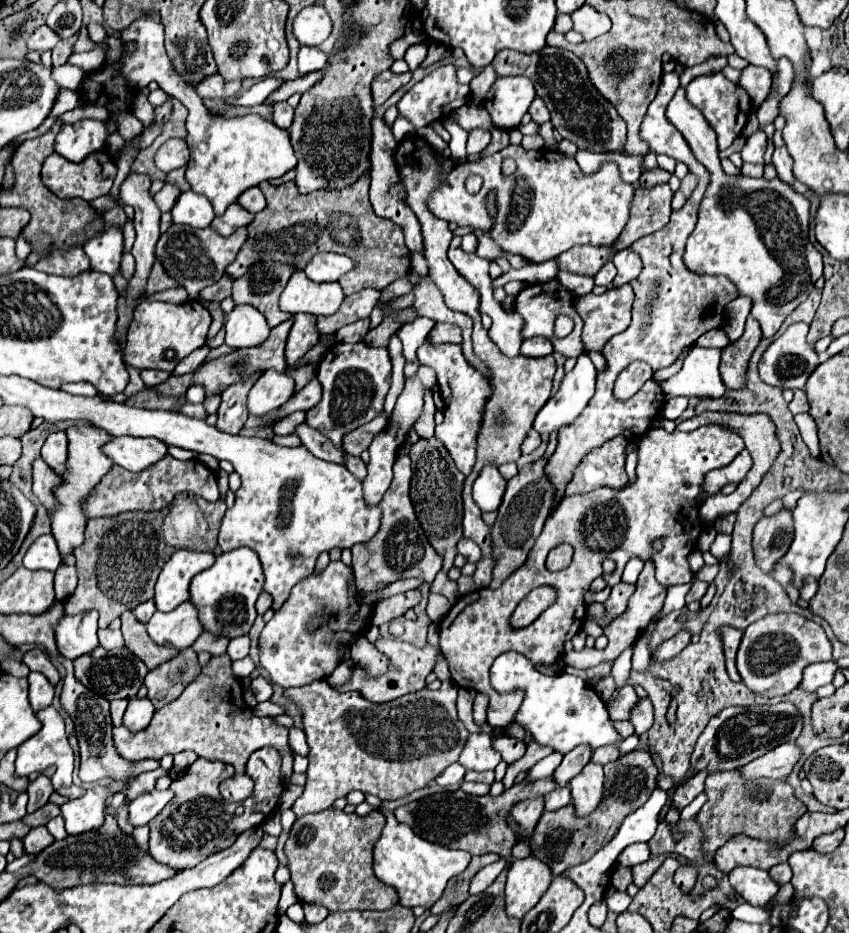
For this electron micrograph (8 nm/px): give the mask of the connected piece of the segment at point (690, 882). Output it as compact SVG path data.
M680 866L680 870L674 874L674 884L688 894L696 884L696 866Z

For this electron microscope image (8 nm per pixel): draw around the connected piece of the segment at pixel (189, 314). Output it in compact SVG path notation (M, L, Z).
M144 300L136 306L134 318L130 322L128 340L124 348L124 362L138 370L156 368L172 372L182 358L186 358L192 350L206 344L210 322L212 322L210 312L198 300L188 300L184 304Z

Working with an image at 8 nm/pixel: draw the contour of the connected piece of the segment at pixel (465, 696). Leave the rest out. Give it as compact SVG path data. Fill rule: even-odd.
M460 688L458 690L458 700L456 700L456 708L458 708L458 718L462 720L462 724L466 726L468 732L486 732L492 734L492 726L482 726L478 728L472 720L472 702L476 698L476 692L472 692L470 688Z

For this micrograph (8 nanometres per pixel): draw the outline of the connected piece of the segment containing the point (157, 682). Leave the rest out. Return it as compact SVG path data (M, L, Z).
M192 648L182 650L176 658L168 660L168 664L148 672L144 680L144 686L148 688L148 700L156 710L160 710L160 706L176 700L184 688L198 678L200 670L202 666L198 664L196 652Z

